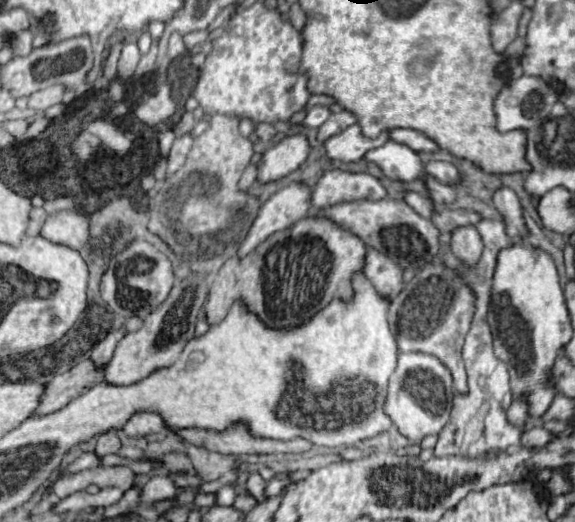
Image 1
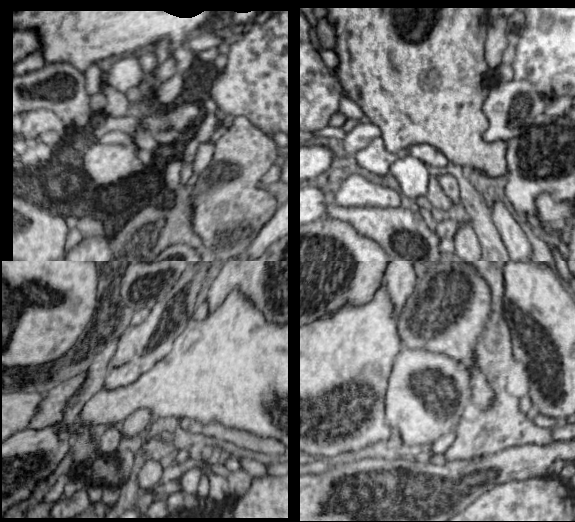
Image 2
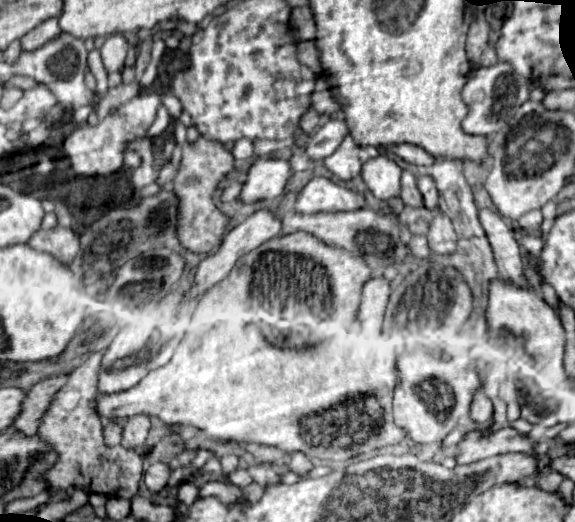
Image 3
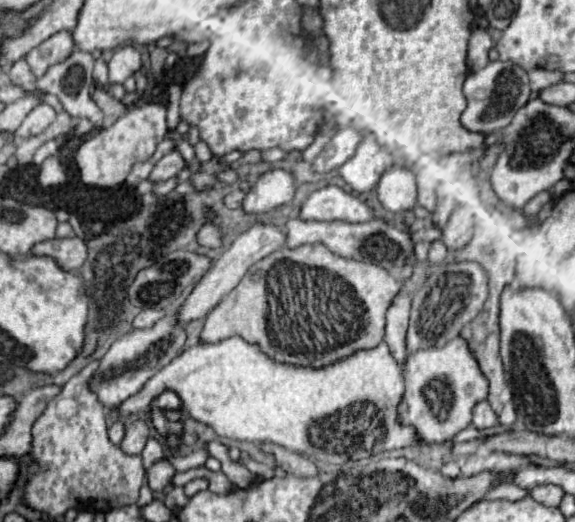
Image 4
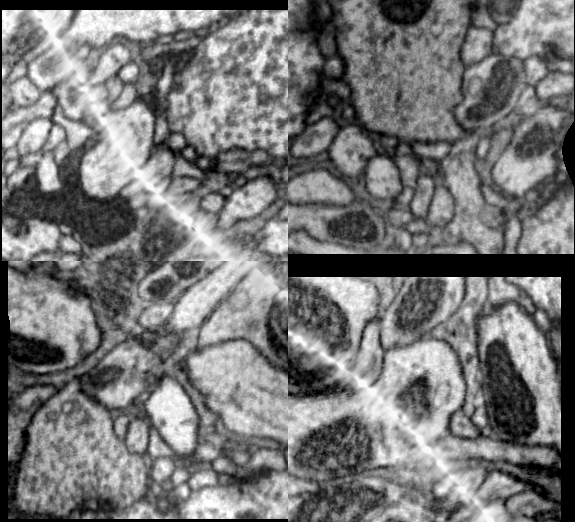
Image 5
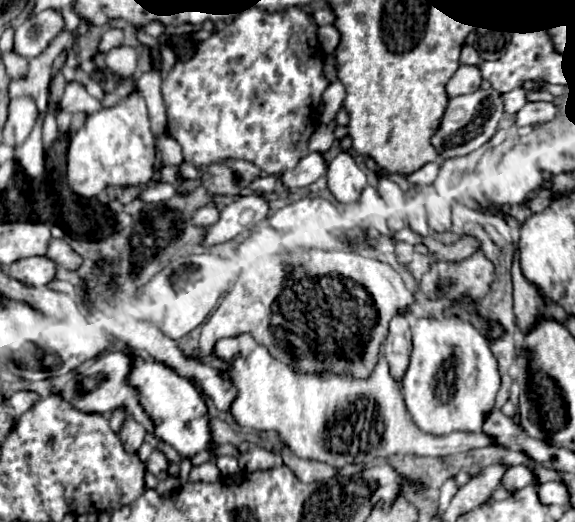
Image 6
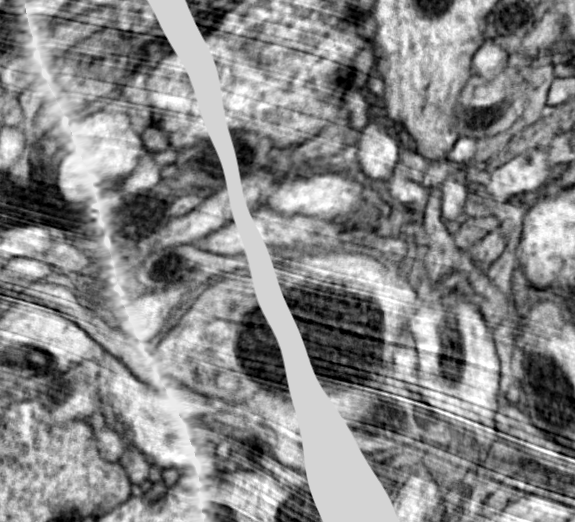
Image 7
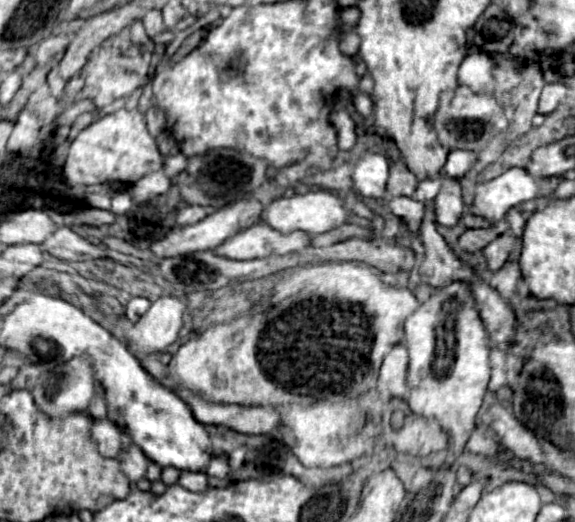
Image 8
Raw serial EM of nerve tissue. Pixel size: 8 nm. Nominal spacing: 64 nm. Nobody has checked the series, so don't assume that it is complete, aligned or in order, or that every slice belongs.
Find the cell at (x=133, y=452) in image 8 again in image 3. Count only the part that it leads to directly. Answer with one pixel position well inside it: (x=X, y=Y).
(x=157, y=481)

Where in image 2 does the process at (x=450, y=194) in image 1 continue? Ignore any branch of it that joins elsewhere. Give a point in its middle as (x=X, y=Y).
(x=437, y=197)

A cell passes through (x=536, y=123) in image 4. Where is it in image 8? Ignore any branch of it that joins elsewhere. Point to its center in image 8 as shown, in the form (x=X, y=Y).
(x=494, y=198)

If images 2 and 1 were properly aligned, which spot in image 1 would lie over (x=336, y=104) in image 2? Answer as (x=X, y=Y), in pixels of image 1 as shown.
(x=308, y=94)

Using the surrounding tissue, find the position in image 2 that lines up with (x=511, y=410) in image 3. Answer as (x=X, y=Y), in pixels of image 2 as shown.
(x=521, y=405)

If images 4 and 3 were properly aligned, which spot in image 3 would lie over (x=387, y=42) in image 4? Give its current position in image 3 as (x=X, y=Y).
(x=383, y=49)

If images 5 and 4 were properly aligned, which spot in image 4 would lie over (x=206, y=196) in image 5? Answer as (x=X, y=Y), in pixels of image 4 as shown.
(x=217, y=197)

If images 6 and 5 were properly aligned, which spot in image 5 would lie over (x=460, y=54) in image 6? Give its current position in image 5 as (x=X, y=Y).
(x=468, y=19)

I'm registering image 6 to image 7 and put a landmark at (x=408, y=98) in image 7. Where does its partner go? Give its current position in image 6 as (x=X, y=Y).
(x=375, y=129)

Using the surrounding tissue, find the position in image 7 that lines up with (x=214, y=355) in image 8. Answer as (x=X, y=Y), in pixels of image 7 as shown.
(x=193, y=352)

